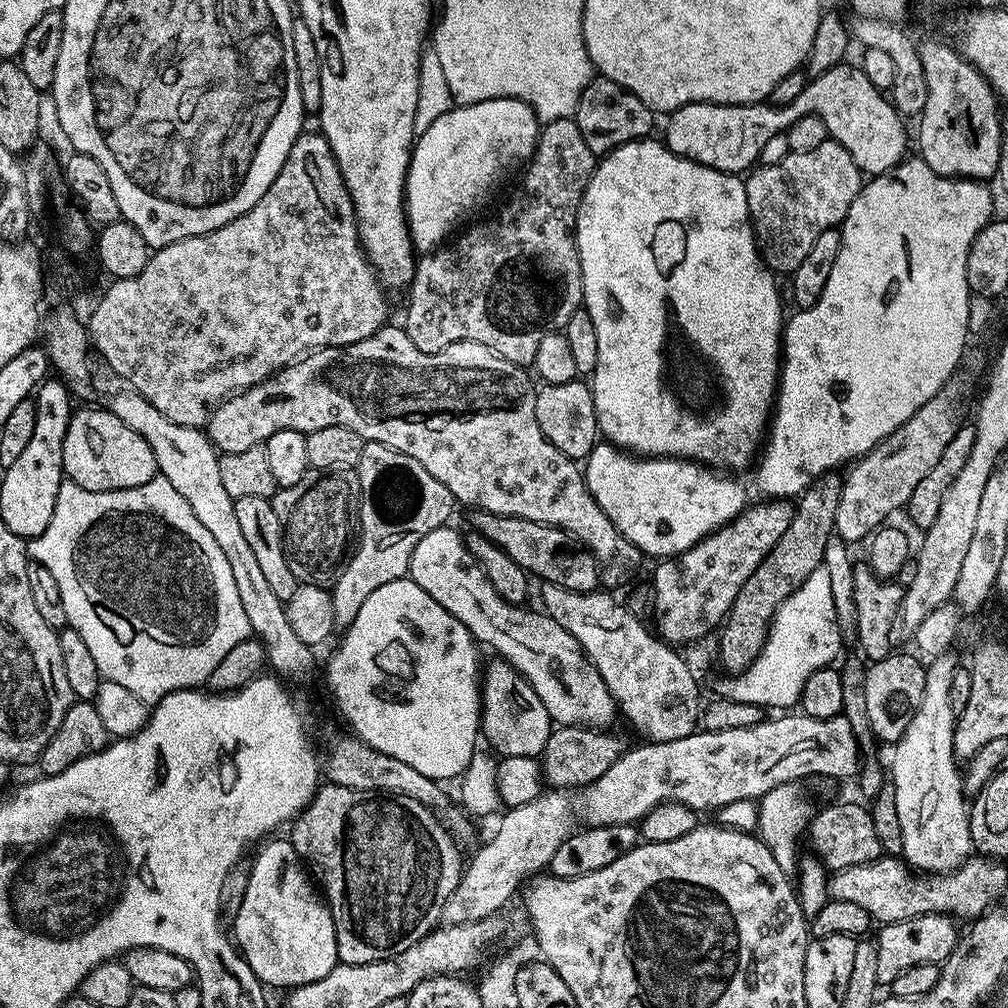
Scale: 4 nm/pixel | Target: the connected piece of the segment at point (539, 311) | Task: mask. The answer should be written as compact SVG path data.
M575 119L555 120L544 124L540 129L539 138L536 139L536 149L532 159L526 164L528 173L521 178L516 193L501 206L500 213L493 220L484 220L481 224L474 225L473 228L466 229L467 227L465 227L451 242L445 243L431 254L421 255L417 259L416 271L412 273L411 281L406 288L408 309L405 310L404 321L402 321L403 330L410 338L410 342L414 342L414 346L418 346L418 350L422 350L426 354L438 354L442 350L446 350L446 346L469 340L486 346L491 352L496 352L512 364L531 366L534 362L534 354L538 354L538 342L542 342L542 338L546 338L546 334L561 331L566 326L566 322L570 322L570 314L578 311L584 302L582 266L576 245L576 215L597 163L598 158L590 150L590 146L586 146L586 141L582 139L582 130L578 130Z

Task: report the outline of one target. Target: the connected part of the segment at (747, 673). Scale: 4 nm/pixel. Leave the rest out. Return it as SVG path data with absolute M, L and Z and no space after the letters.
M824 567L814 570L782 606L768 627L768 640L762 646L758 658L744 672L721 675L716 684L717 697L734 702L746 702L762 710L792 710L799 705L802 686L814 670L827 668L840 652L842 637L834 614L834 593L830 587L830 574Z

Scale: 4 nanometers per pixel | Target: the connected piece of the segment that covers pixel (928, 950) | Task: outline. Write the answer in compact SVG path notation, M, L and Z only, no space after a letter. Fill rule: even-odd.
M935 912L925 916L915 916L909 920L899 920L879 925L880 933L874 936L878 950L878 982L881 986L891 986L894 978L910 966L923 964L943 964L954 950L958 939L957 921L953 917Z

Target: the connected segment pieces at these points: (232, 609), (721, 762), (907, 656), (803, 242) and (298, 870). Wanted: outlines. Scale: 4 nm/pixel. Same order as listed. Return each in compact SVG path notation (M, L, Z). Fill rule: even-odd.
M158 474L142 486L113 492L91 492L71 482L62 483L49 526L40 536L29 539L26 547L29 557L46 566L54 582L58 582L58 590L62 593L62 606L68 619L67 627L82 634L82 642L86 642L94 662L98 662L101 677L110 682L118 682L118 686L126 686L126 690L130 690L130 694L134 694L134 698L138 698L143 704L155 706L162 698L166 698L166 694L174 694L183 688L199 689L207 685L210 674L217 668L218 662L226 658L228 651L238 646L238 642L252 636L252 627L246 618L246 609L238 598L234 574L230 571L230 562L226 562L226 554L222 554L222 549L218 542L214 542L214 537L208 533L206 526L202 526L202 522L194 518L190 502L186 502L186 498L182 498L182 494L178 494L178 490L174 490L174 486L170 486L170 482L166 482L162 475Z
M780 714L777 720L761 719L754 726L727 728L726 730L697 730L686 738L674 738L674 742L640 742L637 748L629 747L598 778L579 793L578 816L587 827L636 824L647 812L653 812L659 804L684 804L688 808L724 808L739 800L759 801L770 790L783 784L803 781L803 776L829 776L832 780L855 777L860 770L862 753L856 745L850 723L843 715L834 718L810 718L803 714Z
M893 651L886 658L871 661L865 670L867 717L870 718L876 740L885 740L888 746L895 745L902 734L906 734L906 726L910 726L914 719L918 705L922 702L922 694L926 690L925 661L919 655L909 652Z
M831 138L824 140L822 146L814 146L814 150L788 152L777 164L763 164L749 171L744 180L748 213L752 219L752 230L756 234L756 247L760 249L760 259L773 273L790 274L799 266L802 258L810 254L810 246L814 246L814 241L818 239L818 234L822 234L822 230L840 228L843 225L854 198L858 198L860 193L862 173L854 158L850 158L846 146Z
M272 838L261 843L258 848L260 853L253 858L252 864L250 863L246 894L234 913L234 920L236 920L234 943L261 984L265 986L273 984L276 988L291 990L300 984L318 982L318 978L326 978L326 974L330 974L330 970L336 968L338 963L336 931L332 921L332 911L322 899L309 869L294 850L291 839L276 839Z

